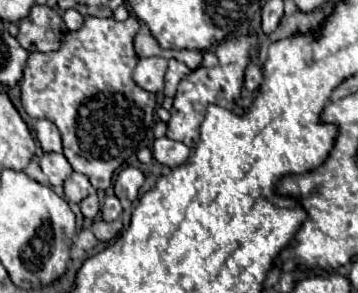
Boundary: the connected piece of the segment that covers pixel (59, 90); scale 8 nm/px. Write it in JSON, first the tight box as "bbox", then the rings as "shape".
{"bbox":[20,17,156,191],"shape":[[[86,17],[82,29],[68,33],[58,51],[30,53],[24,77],[20,81],[22,105],[26,113],[34,119],[50,119],[60,129],[64,155],[70,161],[72,169],[86,175],[92,187],[102,191],[112,187],[114,171],[126,163],[126,159],[130,157],[130,149],[138,149],[146,135],[146,129],[150,129],[154,121],[156,95],[140,89],[132,79],[134,67],[138,63],[138,55],[132,47],[136,33],[136,17],[130,17],[124,23],[116,19]]]}

